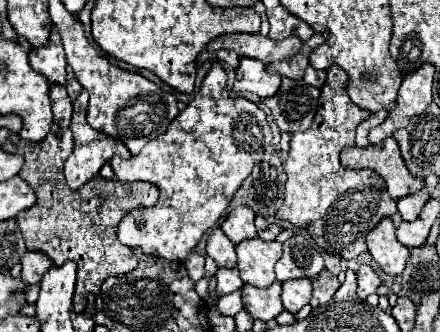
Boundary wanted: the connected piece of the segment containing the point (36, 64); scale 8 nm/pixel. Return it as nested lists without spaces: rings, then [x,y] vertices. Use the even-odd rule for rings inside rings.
[[[53,26],[49,42],[39,48],[31,48],[29,52],[29,64],[35,72],[47,76],[51,84],[65,84],[67,72],[65,72],[65,52],[61,46],[61,38],[57,28]]]

